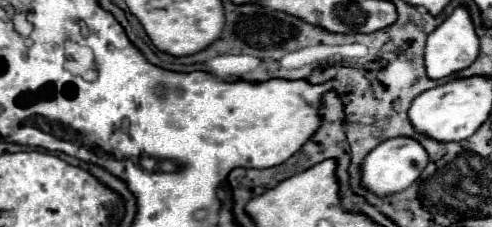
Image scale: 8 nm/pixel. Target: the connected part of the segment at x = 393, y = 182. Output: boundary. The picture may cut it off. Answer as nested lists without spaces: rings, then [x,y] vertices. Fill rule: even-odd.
[[[410,137],[388,139],[366,155],[364,163],[360,165],[360,185],[378,197],[394,195],[408,189],[420,177],[426,163],[428,163],[428,155],[416,139],[410,139]]]

